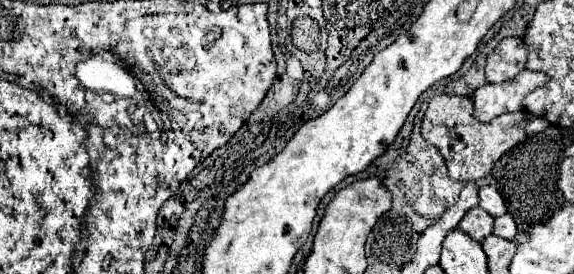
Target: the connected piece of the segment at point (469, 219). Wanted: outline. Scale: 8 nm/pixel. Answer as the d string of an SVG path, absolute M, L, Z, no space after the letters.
M472 207L460 221L458 225L462 231L466 231L472 239L480 241L484 237L488 237L492 233L494 227L494 217L488 215L486 211L482 211L480 207Z

